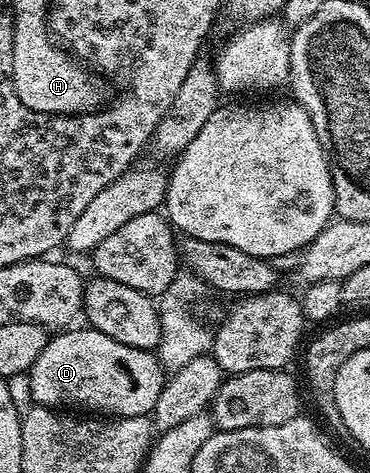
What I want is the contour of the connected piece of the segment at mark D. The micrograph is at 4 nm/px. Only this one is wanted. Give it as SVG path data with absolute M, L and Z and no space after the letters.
M69 328L64 332L54 333L43 348L43 352L39 352L33 367L27 371L32 401L38 406L50 408L61 408L64 407L64 402L74 402L75 405L85 409L82 411L96 412L101 416L140 418L148 415L153 409L155 400L159 400L159 392L165 387L167 377L156 353L119 344L119 340L111 340L111 336L92 328L77 329Z

